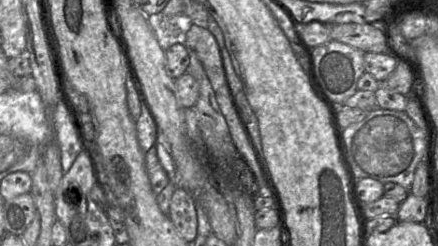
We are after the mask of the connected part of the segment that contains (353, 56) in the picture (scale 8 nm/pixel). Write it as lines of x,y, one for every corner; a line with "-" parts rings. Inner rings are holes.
334,39
312,48
315,74
324,93
337,106
342,106
358,90
357,82
365,73
364,53

